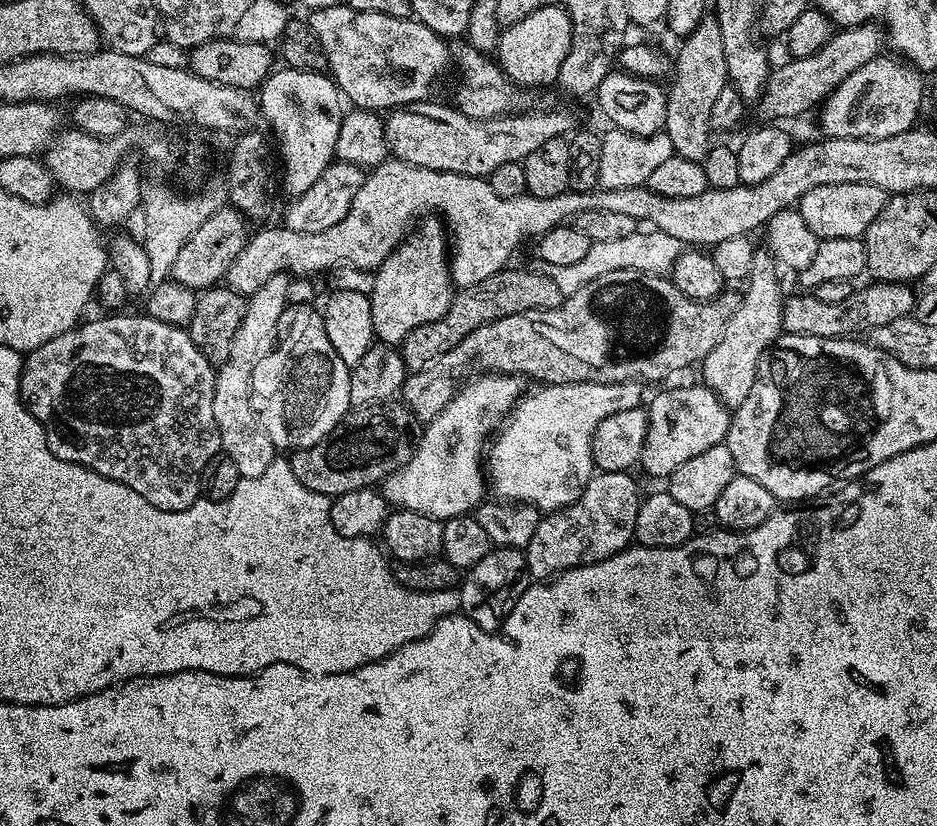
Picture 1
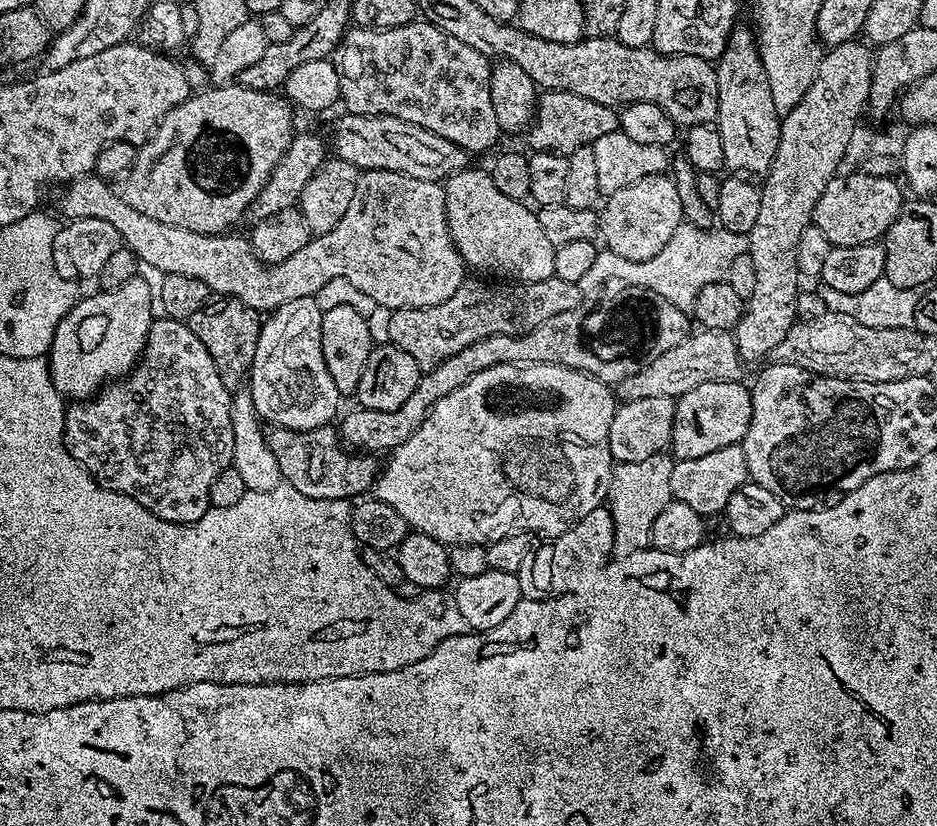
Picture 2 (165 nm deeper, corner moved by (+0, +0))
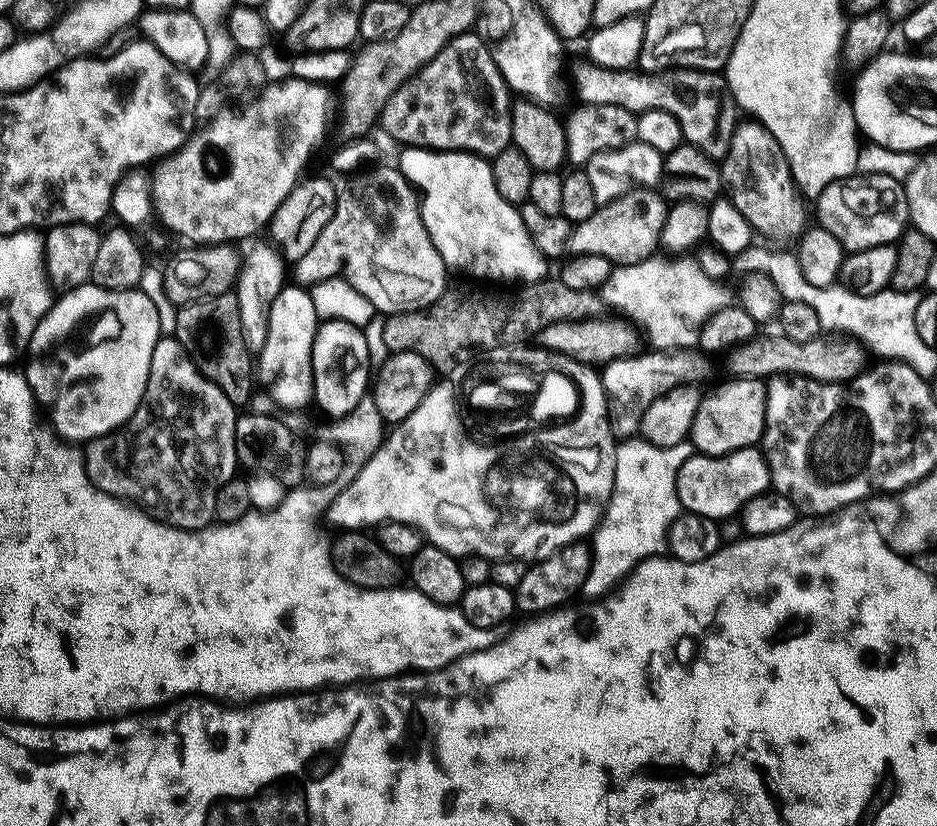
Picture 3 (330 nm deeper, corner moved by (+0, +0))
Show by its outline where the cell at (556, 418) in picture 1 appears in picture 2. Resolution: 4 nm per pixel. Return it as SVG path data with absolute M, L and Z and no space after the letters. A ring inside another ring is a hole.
M520 364L490 366L490 370L482 370L478 374L474 374L474 378L470 378L470 382L466 382L462 386L458 386L458 390L446 394L446 398L439 400L428 411L428 417L422 422L422 426L418 426L418 430L414 430L414 434L410 434L397 448L391 449L384 473L374 480L374 488L376 484L375 499L394 506L394 510L398 510L398 514L408 523L409 529L440 540L445 546L454 544L487 545L491 541L510 536L514 532L525 534L541 532L544 538L557 536L571 524L579 522L586 514L601 507L602 501L605 499L606 485L612 479L614 467L614 461L608 449L608 435L610 434L610 422L617 407L618 400L613 389L597 376L590 375L589 372L579 372L557 364L549 364L546 368L536 365L535 368L528 368L528 372L520 372ZM488 380L505 380L510 387L525 388L528 392L552 392L553 398L556 399L556 408L528 408L525 412L495 412L494 409L488 408L488 391L492 388L492 384Z

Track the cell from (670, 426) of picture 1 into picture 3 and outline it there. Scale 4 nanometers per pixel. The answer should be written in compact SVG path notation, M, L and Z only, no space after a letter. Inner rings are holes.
M731 378L726 384L720 385L712 393L705 395L698 406L698 414L694 414L694 426L690 443L701 456L725 456L734 450L742 450L759 445L764 438L766 426L766 398L768 386L760 378Z

